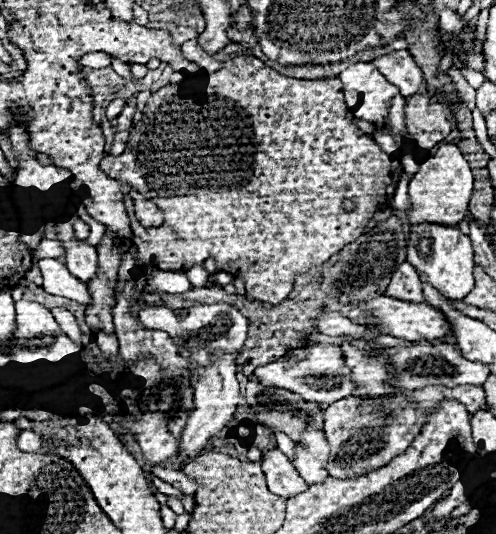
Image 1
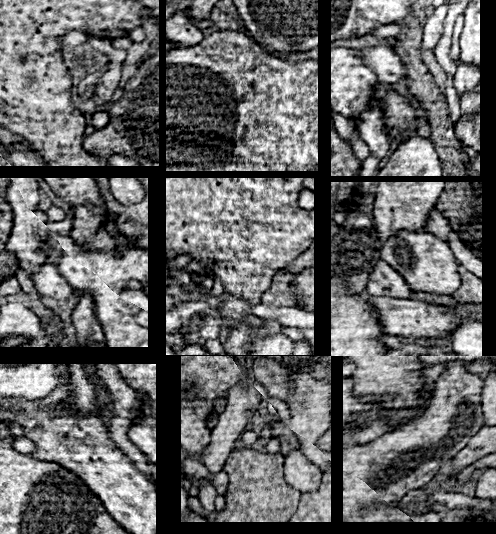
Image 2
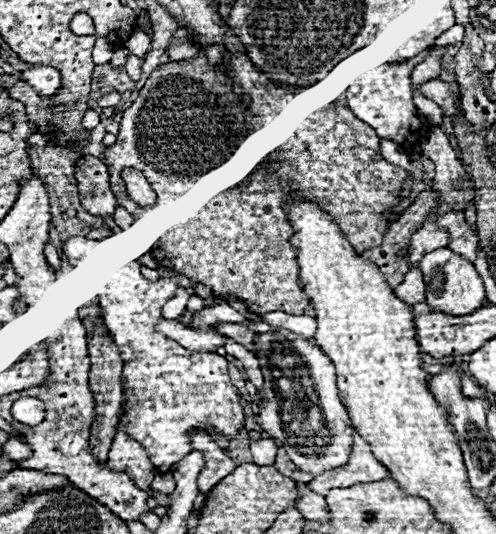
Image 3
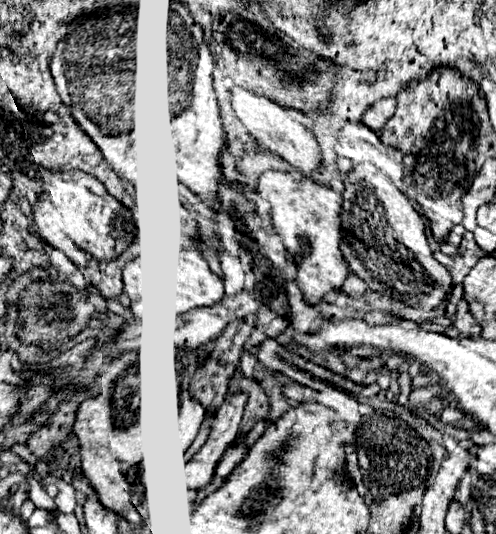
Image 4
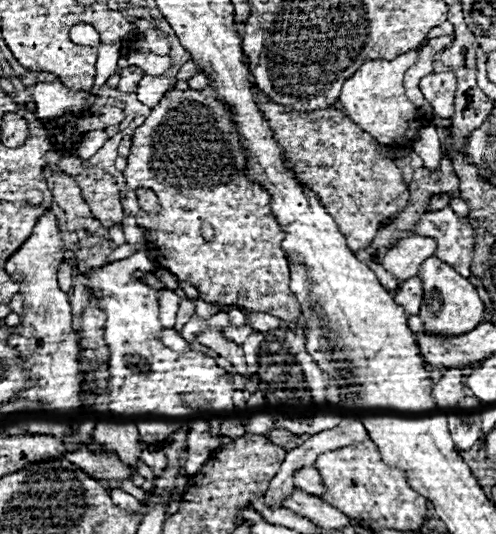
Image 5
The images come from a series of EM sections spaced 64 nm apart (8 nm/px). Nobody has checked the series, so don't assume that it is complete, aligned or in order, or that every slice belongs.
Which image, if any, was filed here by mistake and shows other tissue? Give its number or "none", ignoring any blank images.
4

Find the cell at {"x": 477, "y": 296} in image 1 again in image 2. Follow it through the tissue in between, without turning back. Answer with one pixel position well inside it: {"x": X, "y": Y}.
{"x": 474, "y": 291}

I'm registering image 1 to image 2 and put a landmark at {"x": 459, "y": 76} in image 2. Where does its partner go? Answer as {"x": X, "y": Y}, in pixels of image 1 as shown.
{"x": 483, "y": 84}

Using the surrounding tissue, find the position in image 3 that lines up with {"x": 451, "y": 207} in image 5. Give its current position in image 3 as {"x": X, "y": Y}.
{"x": 462, "y": 207}

